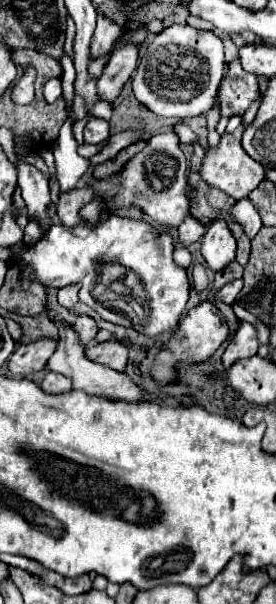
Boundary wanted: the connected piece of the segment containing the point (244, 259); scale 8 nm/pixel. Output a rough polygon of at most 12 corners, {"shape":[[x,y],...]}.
{"shape":[[230,225],[238,243],[238,263],[244,267],[250,255],[250,239],[238,225]]}

